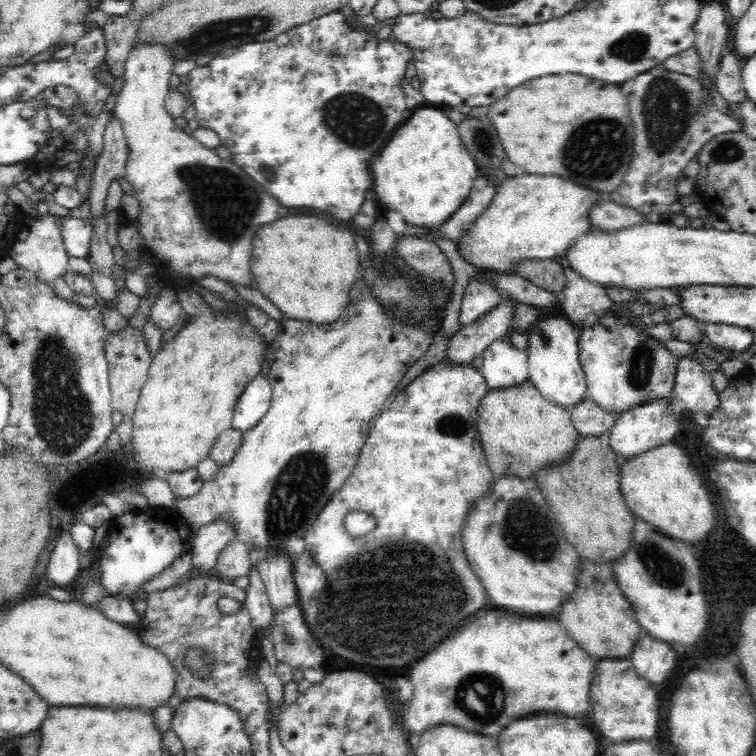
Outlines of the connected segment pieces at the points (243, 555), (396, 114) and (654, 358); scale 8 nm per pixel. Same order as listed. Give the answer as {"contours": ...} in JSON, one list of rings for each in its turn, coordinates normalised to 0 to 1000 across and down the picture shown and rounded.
{"contours":[[[[307,714],[288,733],[283,759],[296,770],[307,770],[317,762],[328,762],[333,743],[320,717]]],[[[450,15],[426,21],[405,32],[396,32],[393,36],[382,37],[364,48],[360,53],[337,57],[323,57],[312,63],[303,63],[294,67],[279,78],[266,82],[247,99],[250,134],[258,143],[258,159],[270,169],[279,169],[287,175],[291,183],[291,194],[300,204],[304,204],[310,217],[313,217],[325,230],[333,233],[341,243],[347,245],[372,272],[378,275],[407,275],[410,272],[421,280],[434,283],[434,287],[447,294],[460,294],[476,280],[484,251],[489,251],[493,235],[487,222],[487,214],[492,206],[516,185],[521,172],[533,164],[542,153],[544,146],[537,143],[537,126],[529,114],[534,97],[540,90],[540,82],[545,79],[545,66],[525,53],[503,53],[496,45],[479,40],[470,40],[460,32]]],[[[803,411],[799,418],[791,421],[786,431],[775,431],[772,437],[767,437],[765,459],[767,459],[766,474],[776,507],[775,522],[786,528],[798,542],[817,549],[853,534],[857,529],[889,524],[897,475],[889,471],[878,454],[848,439],[837,426],[832,426],[824,418]]]]}

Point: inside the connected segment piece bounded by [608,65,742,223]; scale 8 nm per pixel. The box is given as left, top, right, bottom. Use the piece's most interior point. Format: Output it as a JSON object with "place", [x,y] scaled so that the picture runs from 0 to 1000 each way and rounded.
{"place":[890,155]}

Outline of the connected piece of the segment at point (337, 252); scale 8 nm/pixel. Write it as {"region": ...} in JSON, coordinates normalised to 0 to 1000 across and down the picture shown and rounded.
{"region":[[[384,286],[370,288],[354,299],[347,298],[344,307],[337,307],[333,325],[331,352],[335,370],[344,386],[373,413],[376,421],[423,430],[447,423],[460,405],[463,381],[467,381],[476,362],[474,331],[463,307],[450,304],[447,298],[440,298],[429,288]]]}

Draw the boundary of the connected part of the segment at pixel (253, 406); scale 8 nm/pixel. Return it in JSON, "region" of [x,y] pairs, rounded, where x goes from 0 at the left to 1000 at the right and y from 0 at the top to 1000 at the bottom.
{"region":[[[345,493],[336,496],[336,503],[325,508],[323,519],[311,534],[306,567],[325,571],[341,562],[358,536],[358,526],[360,511],[353,497]]]}

